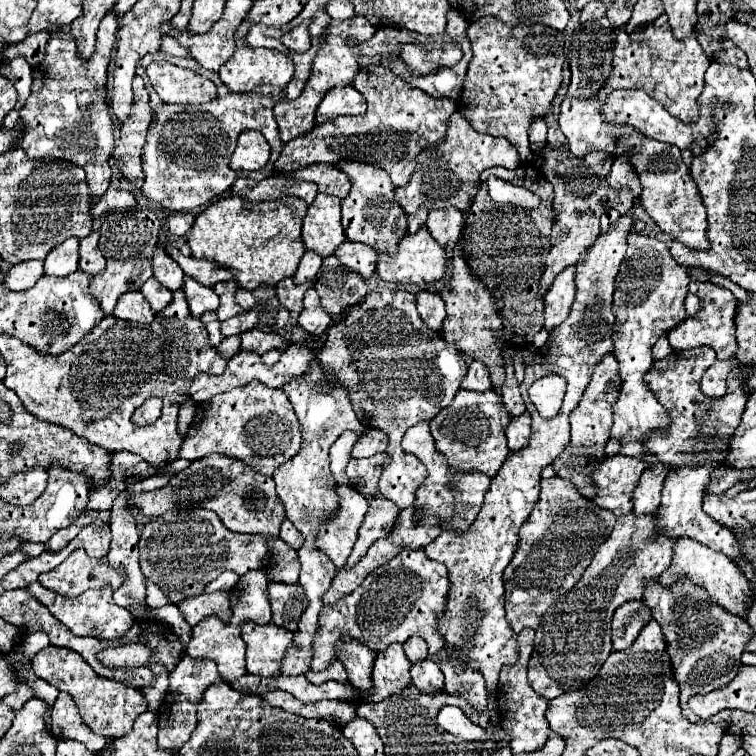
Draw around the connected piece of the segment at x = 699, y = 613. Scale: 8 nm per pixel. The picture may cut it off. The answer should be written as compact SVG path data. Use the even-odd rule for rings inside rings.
M680 577L672 587L662 587L658 583L658 579L644 581L644 597L642 599L650 607L652 617L662 627L662 635L664 635L664 641L666 641L666 651L670 655L670 663L672 663L672 671L674 671L674 679L676 679L676 683L680 687L680 705L684 705L684 717L688 721L700 721L686 707L688 699L692 695L702 695L702 693L710 693L714 689L720 689L720 687L728 685L736 677L736 673L738 673L738 669L742 665L740 657L744 653L744 647L752 639L752 627L742 617L734 617L724 607L716 605L710 599L710 595L706 593L706 589L696 585L688 577Z

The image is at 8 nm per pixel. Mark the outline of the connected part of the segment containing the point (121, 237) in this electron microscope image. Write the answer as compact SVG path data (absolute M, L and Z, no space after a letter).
M152 211L108 213L100 227L100 251L106 259L106 271L90 281L90 293L100 301L104 315L112 315L114 305L124 291L140 289L152 277L152 253L158 243L160 219Z

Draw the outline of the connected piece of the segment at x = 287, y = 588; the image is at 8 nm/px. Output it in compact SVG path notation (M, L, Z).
M272 581L268 585L268 599L272 605L272 621L288 631L296 631L296 623L304 613L304 605L308 605L304 589L298 583L286 585Z

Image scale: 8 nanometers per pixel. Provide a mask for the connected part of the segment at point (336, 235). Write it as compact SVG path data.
M318 193L316 201L308 207L302 227L302 241L308 251L322 257L334 255L336 247L346 241L340 223L340 199Z

